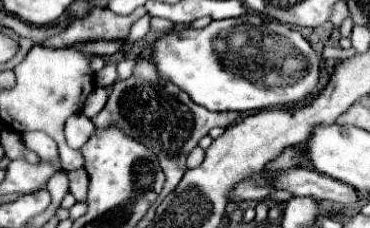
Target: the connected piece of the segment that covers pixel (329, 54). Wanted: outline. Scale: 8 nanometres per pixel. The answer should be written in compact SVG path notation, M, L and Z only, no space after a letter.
M327 46L323 50L322 58L325 60L346 59L346 57L352 57L352 55L354 55L354 49L348 49L348 51L344 51L344 49L340 47Z

